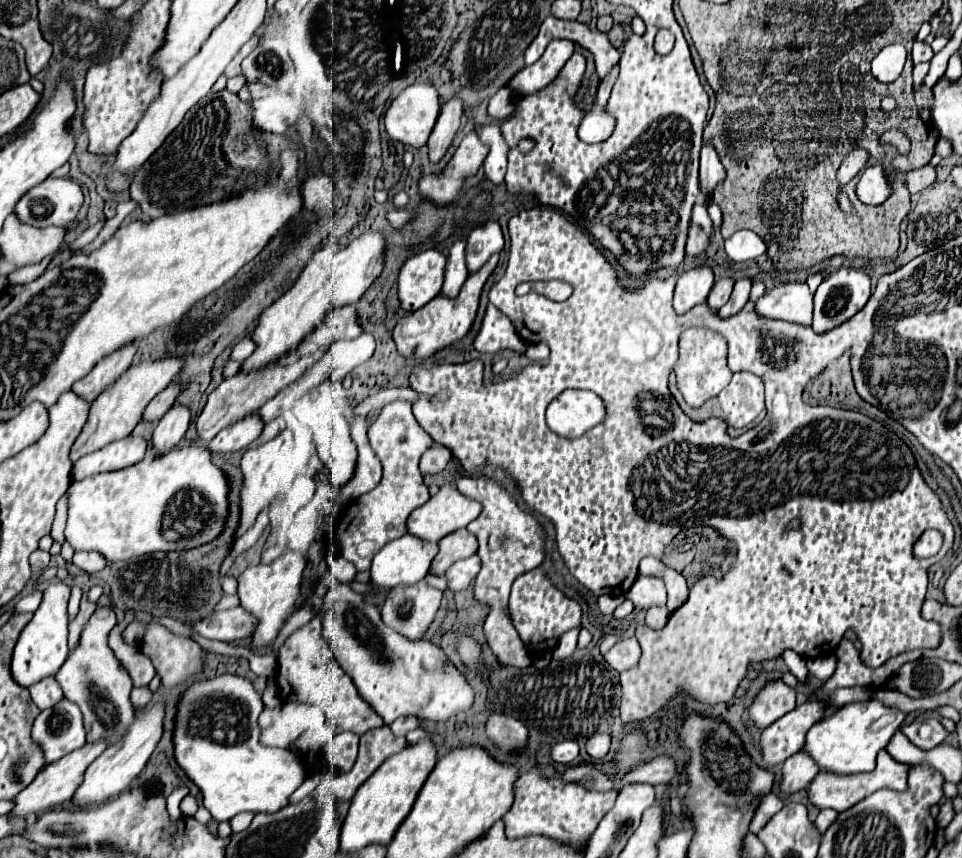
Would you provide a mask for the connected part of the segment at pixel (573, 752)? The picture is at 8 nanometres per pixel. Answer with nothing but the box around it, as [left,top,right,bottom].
[550,741,578,765]

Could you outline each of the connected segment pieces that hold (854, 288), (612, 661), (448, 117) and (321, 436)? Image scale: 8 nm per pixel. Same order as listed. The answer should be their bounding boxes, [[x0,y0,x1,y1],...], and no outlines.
[[812,267,870,333],[606,637,640,671],[428,99,462,163],[294,381,358,487]]

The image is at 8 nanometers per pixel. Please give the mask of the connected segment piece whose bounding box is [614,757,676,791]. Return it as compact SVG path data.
M658 757L650 763L642 763L642 765L634 767L634 771L630 771L630 775L624 775L614 789L620 791L628 783L650 783L650 785L668 783L674 777L674 773L676 773L676 769L674 769L672 759Z

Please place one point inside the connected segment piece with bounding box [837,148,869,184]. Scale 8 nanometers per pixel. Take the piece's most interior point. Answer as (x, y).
(854, 162)

